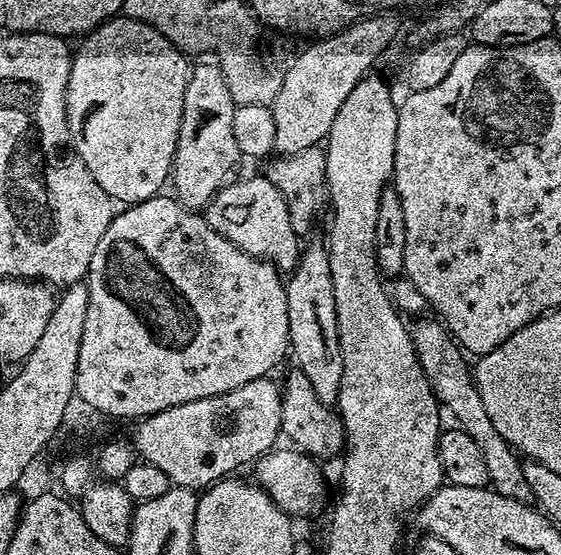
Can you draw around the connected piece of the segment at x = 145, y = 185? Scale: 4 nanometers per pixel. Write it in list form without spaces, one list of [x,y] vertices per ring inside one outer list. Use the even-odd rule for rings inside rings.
[[[114,16],[90,30],[88,34],[80,39],[81,47],[72,51],[71,57],[73,63],[67,80],[67,88],[65,89],[65,119],[69,125],[69,136],[73,144],[73,149],[83,160],[83,164],[87,168],[87,172],[91,172],[91,176],[95,176],[96,183],[103,188],[105,193],[109,194],[114,203],[132,204],[142,202],[148,198],[156,198],[162,193],[161,190],[171,178],[173,169],[173,153],[175,152],[175,144],[179,140],[179,124],[183,116],[183,92],[187,88],[187,80],[191,69],[191,62],[188,62],[186,55],[177,49],[177,45],[171,40],[167,40],[167,36],[160,34],[155,28],[151,28],[147,24],[143,24],[134,18],[126,18],[124,16]]]

